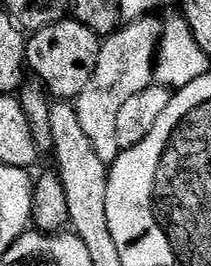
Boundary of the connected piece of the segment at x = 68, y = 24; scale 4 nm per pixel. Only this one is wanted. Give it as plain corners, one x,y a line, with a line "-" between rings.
71,16
31,31
26,42
26,66
36,73
35,81
56,100
74,100
90,84
100,55
101,35
90,32
86,24
78,24

